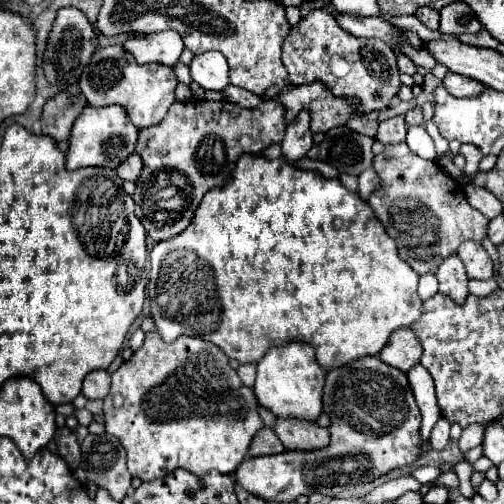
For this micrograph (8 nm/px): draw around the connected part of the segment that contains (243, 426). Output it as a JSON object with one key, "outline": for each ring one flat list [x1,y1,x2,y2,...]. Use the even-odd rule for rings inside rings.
{"outline":[[157,332,147,334,143,346,115,370,103,412,107,432,119,436,127,452,131,476,143,482,161,478,175,468,185,468,195,476,211,470,229,474,243,462,251,438,263,426,253,390,241,384,237,372,229,366,229,358,215,344,193,336,179,336,175,342,167,344]]}

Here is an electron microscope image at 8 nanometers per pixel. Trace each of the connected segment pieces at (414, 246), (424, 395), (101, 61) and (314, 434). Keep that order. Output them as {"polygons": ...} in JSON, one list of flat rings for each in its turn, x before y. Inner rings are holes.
{"polygons":[[[405,142,385,146,385,150,375,156,373,168,381,178,381,186,371,194,369,204,387,234,395,240,399,256,419,276,435,274,439,262,455,254,461,242,481,242,487,234,489,220,469,206,463,186,447,176,435,162,415,156],[403,200,417,204,401,204]],[[421,364,413,366,407,372,407,378,409,378,411,390,415,394,415,400,419,404,421,416,423,416,421,436,423,436,423,450,427,452,429,450,429,432,435,426,435,422,441,418,441,412,439,412,439,406,437,406,437,400,435,400,435,386,433,386,429,372]],[[115,44,115,46,105,46,91,56,91,62,85,66,81,74,79,86,91,106,121,104,137,128,147,128,159,124,165,118,169,106,175,102,177,78,171,66,137,64,131,52]],[[277,418,273,432,279,436,287,450,315,450,329,444,327,428,319,428,307,420]]]}

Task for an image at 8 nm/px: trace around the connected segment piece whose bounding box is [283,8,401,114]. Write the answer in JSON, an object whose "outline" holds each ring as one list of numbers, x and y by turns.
{"outline":[[325,8,313,10,291,28,283,42,283,62,289,70,291,84,299,86,319,80,327,84,335,96,357,96,365,114,385,108,401,86,395,52,391,52,381,40,361,40,345,32]]}

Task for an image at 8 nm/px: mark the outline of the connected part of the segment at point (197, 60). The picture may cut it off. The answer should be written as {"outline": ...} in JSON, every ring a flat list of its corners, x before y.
{"outline":[[203,52,195,56,189,64,189,70,191,78,205,90,221,92,229,84,229,68,221,52]]}

